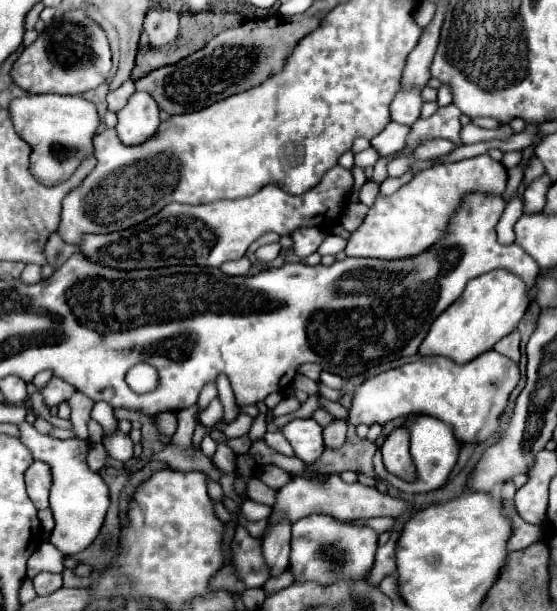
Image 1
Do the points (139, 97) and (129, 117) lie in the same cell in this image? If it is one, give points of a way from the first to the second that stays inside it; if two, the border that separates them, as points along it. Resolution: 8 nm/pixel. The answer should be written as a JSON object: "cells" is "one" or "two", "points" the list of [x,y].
{"cells":"one","points":[[137,109]]}

